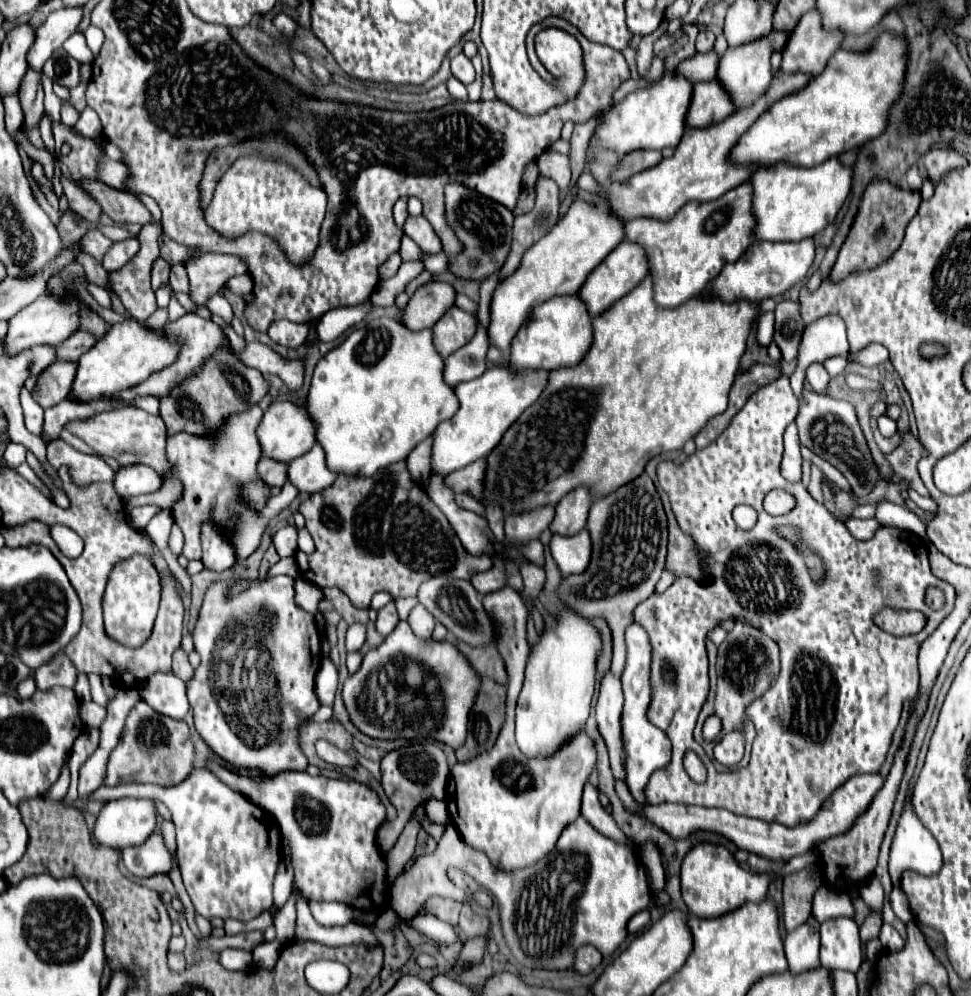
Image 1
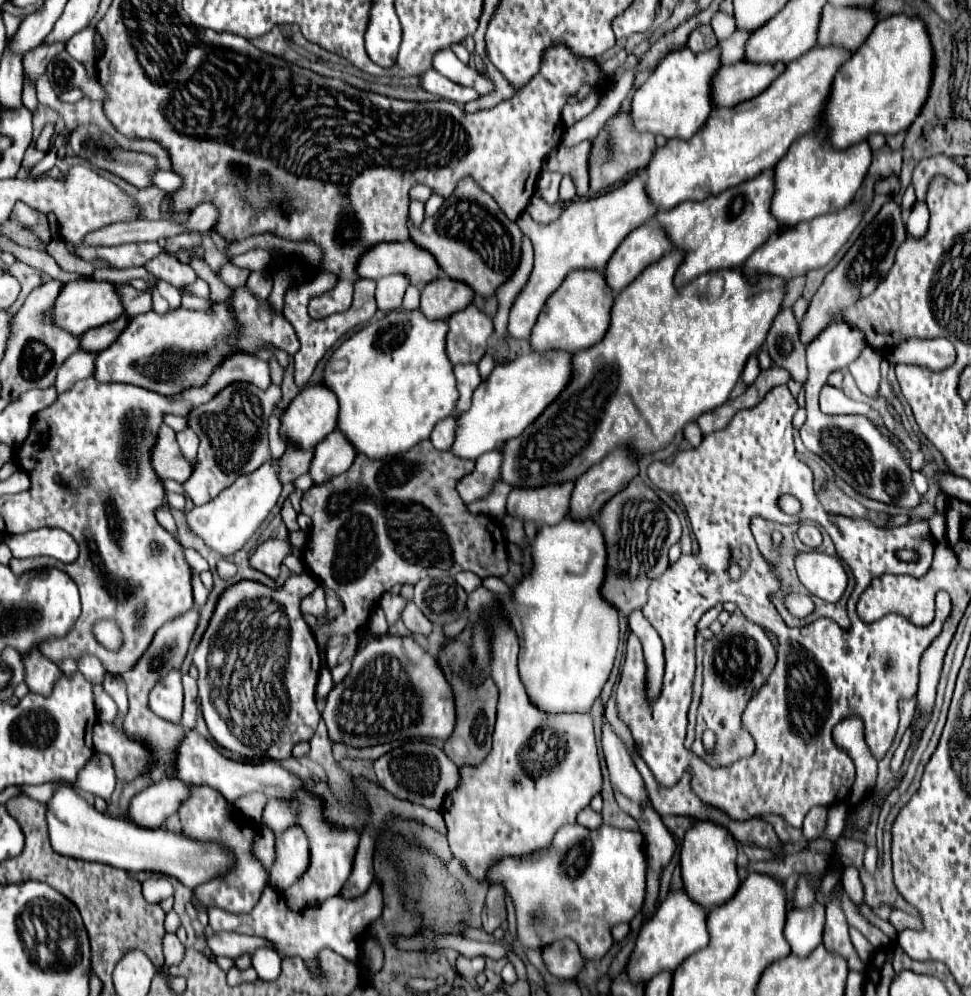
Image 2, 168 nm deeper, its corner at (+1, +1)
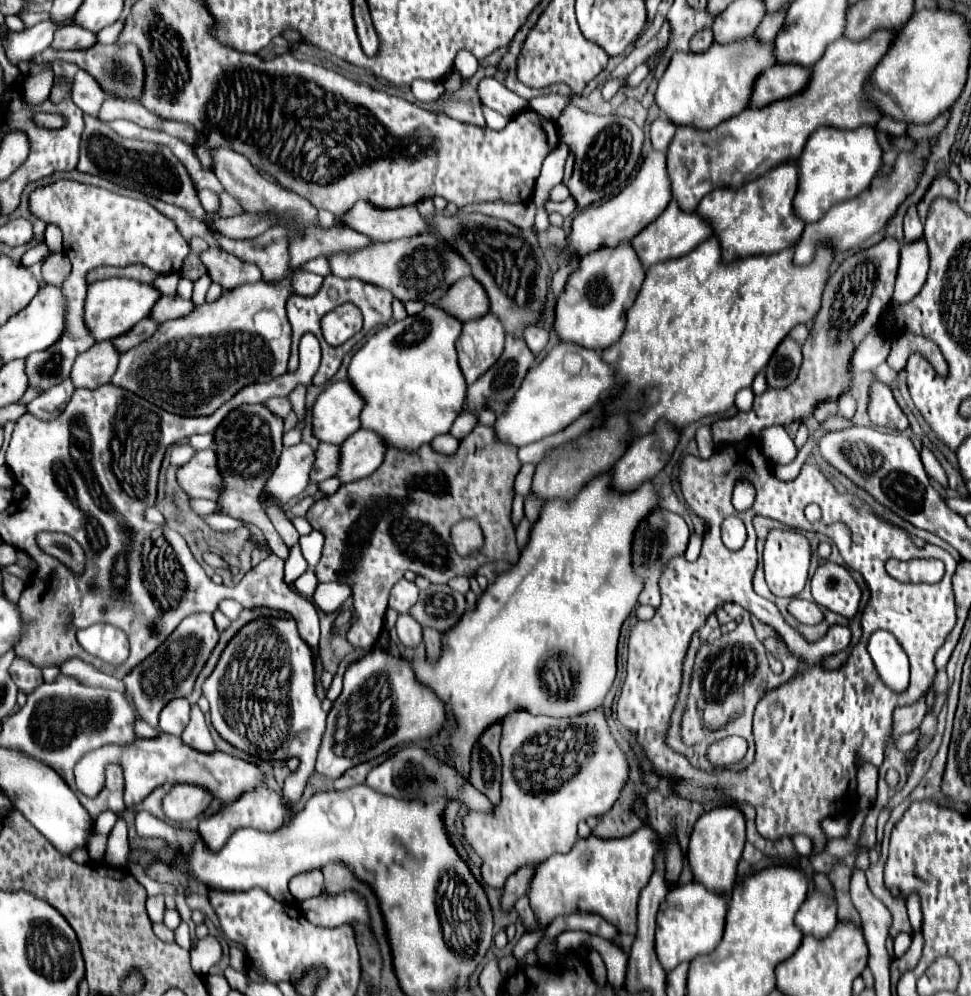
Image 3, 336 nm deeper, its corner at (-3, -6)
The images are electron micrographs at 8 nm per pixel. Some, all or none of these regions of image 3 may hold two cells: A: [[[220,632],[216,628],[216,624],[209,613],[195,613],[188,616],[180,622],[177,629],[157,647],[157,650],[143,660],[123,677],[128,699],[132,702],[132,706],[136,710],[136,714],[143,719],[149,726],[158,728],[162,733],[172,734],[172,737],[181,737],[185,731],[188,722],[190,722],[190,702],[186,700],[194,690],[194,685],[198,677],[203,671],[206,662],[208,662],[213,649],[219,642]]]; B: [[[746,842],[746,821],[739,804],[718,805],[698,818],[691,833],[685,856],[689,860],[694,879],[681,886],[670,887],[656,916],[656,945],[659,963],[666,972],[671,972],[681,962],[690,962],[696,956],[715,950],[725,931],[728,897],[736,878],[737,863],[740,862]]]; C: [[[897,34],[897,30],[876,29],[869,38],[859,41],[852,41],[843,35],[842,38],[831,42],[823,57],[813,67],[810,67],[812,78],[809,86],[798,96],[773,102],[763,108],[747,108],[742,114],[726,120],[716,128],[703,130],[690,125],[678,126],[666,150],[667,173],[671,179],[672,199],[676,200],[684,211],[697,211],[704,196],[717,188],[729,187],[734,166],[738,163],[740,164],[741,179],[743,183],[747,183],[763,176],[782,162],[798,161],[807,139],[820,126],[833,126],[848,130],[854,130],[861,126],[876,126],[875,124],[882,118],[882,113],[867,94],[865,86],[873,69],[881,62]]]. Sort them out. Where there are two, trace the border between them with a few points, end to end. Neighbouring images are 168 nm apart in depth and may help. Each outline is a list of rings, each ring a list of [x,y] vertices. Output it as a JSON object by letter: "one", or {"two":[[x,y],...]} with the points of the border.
{"A":{"two":[[185,698],[174,698],[158,714],[158,726]]},"B":{"two":[[693,879],[700,881],[707,888],[715,892],[726,892],[728,894]]},"C":"one"}

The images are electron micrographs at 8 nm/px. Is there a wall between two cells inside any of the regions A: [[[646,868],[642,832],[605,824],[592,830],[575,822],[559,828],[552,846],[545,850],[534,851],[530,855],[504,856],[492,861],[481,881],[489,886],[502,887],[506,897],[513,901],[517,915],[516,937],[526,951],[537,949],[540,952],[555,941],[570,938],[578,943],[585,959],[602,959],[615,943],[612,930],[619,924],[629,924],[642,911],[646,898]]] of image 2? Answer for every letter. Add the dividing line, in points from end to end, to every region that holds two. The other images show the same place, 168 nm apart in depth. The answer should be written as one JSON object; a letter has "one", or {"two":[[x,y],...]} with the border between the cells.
{"A":"one"}

